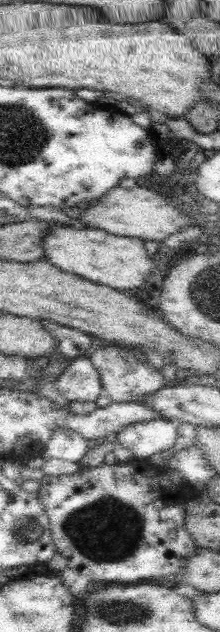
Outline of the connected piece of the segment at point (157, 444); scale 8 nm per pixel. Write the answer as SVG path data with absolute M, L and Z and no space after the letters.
M155 418L128 423L110 438L134 453L135 460L144 461L152 453L168 450L175 445L177 424Z

